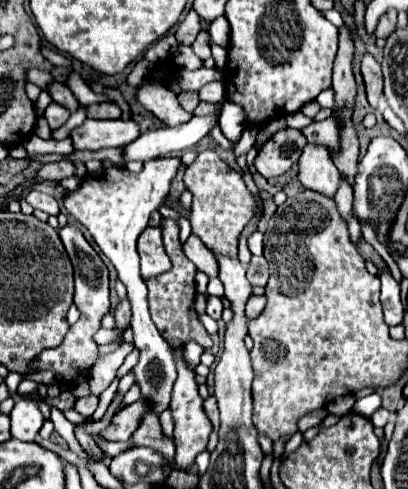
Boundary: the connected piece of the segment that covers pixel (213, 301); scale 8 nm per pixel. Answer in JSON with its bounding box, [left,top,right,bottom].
[206,294,224,320]

